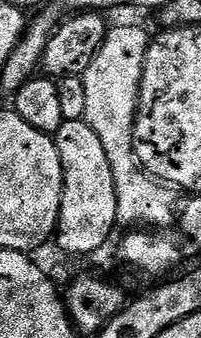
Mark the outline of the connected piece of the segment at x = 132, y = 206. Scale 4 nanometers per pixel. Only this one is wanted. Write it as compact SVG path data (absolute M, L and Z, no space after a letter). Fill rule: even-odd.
M110 27L106 31L103 46L83 74L87 94L84 120L92 126L95 134L99 134L99 142L103 142L103 150L107 150L107 162L111 162L111 174L115 178L118 221L122 225L140 226L145 230L165 230L172 220L174 223L179 208L178 193L156 176L150 176L138 164L136 155L121 156L121 124L132 125L135 119L141 79L145 73L145 55L150 43L150 33L141 28Z

